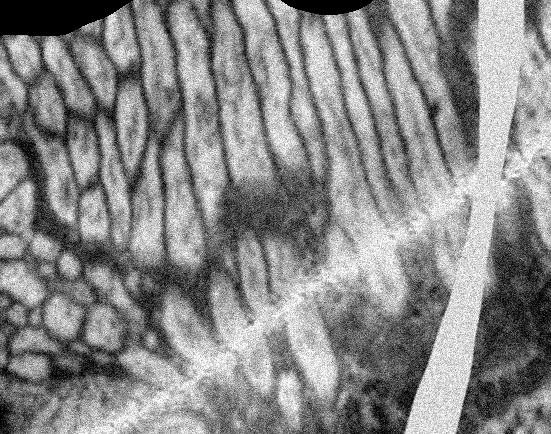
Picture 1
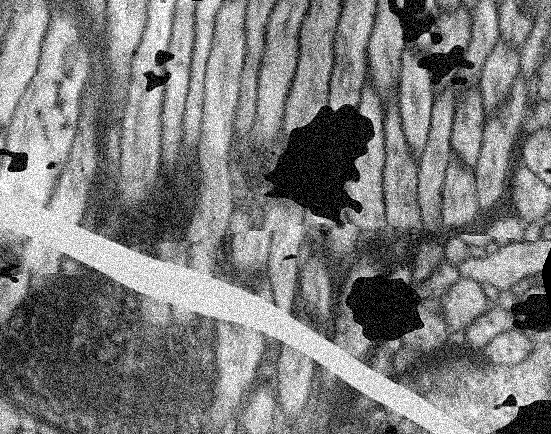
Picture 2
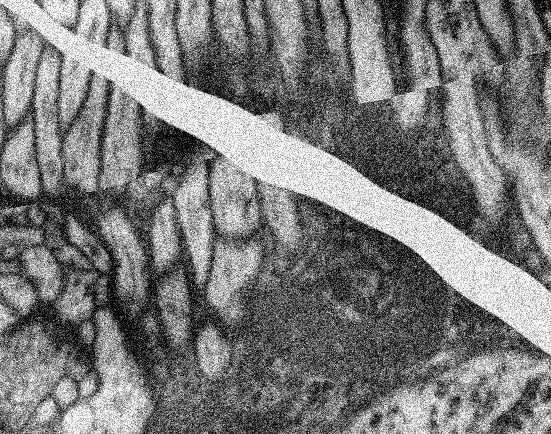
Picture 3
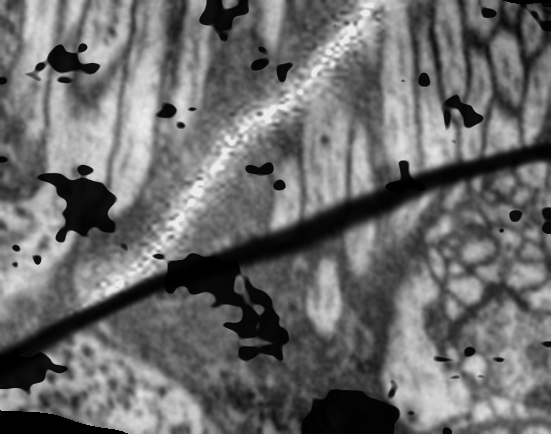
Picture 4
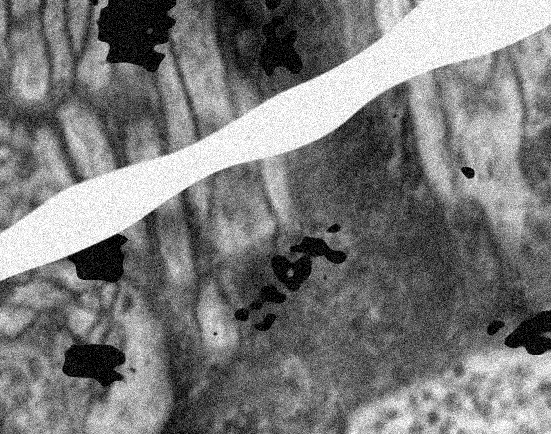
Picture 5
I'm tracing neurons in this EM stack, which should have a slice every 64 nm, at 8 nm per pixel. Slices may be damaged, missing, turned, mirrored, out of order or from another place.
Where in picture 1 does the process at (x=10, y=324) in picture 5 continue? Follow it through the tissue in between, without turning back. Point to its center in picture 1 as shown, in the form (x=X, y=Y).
(x=31, y=367)

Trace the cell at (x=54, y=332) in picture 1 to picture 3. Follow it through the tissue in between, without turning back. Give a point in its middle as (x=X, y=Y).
(x=38, y=262)

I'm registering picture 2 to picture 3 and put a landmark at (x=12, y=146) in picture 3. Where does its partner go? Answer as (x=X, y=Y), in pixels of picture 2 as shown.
(x=467, y=161)

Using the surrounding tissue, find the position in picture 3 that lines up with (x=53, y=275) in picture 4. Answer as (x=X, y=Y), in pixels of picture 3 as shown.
(x=539, y=239)

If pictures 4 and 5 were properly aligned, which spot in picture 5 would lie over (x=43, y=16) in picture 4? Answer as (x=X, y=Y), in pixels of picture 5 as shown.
(x=536, y=54)

